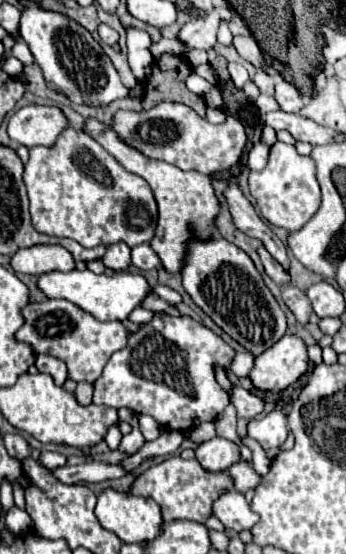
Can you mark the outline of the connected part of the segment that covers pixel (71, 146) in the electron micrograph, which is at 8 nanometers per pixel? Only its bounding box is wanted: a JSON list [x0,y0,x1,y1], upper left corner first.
[24,126,158,248]

